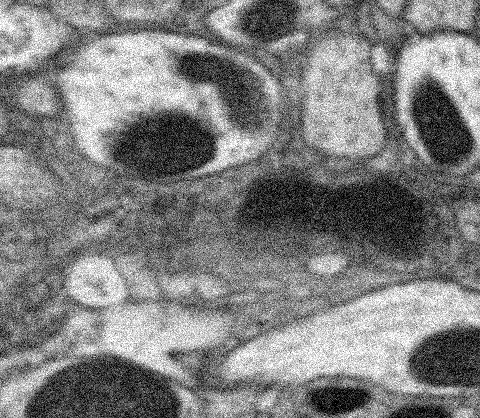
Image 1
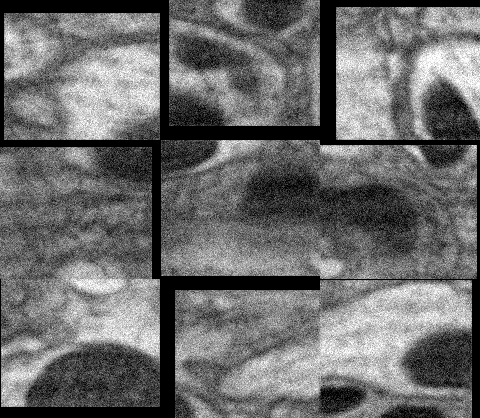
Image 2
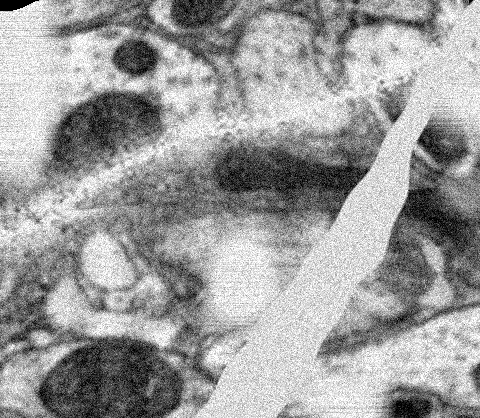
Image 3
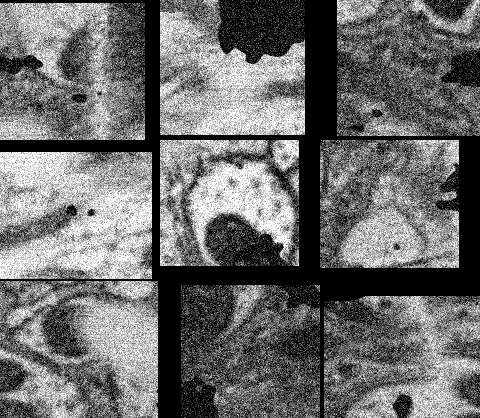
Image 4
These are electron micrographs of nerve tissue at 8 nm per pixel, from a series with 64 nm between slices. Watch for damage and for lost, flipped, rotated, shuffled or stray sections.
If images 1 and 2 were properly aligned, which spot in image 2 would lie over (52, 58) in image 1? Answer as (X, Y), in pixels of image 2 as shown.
(55, 70)

